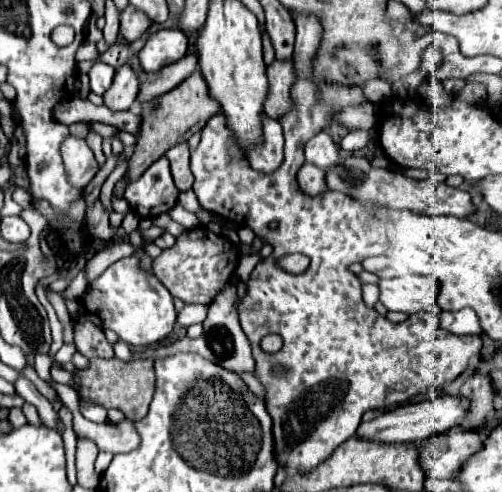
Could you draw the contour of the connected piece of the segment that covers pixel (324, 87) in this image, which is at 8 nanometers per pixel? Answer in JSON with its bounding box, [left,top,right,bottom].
[190,16,482,472]

